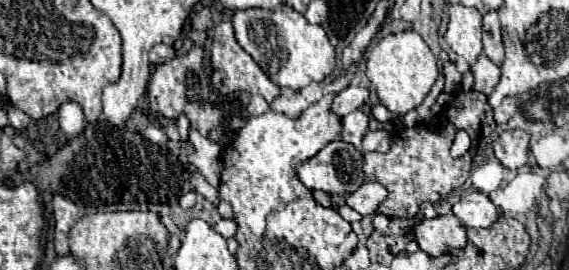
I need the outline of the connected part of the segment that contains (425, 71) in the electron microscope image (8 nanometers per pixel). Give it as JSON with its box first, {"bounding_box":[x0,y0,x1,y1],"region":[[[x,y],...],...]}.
{"bounding_box":[367,31,437,115],"region":[[[403,31],[397,35],[383,37],[367,55],[367,77],[373,83],[381,103],[393,111],[405,115],[407,111],[419,107],[437,79],[435,55],[427,43],[415,31]]]}

